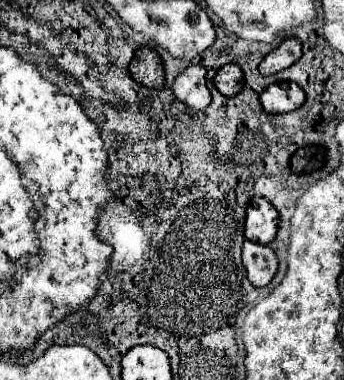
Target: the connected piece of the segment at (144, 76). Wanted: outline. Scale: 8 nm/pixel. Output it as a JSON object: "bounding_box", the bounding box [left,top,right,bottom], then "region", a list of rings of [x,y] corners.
{"bounding_box":[130,49,164,89],"region":[[[138,49],[132,63],[130,75],[148,89],[162,89],[164,87],[164,67],[162,59],[154,49]]]}

